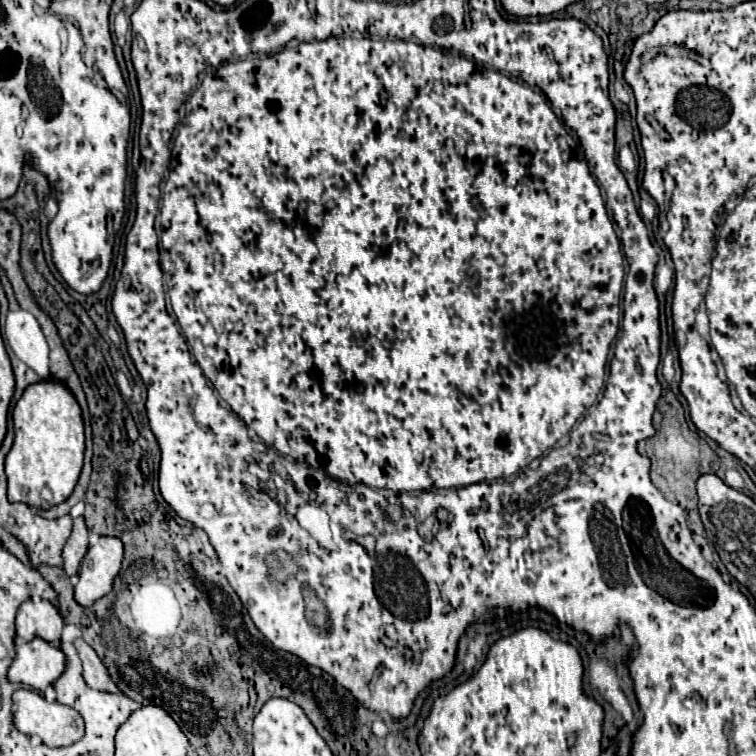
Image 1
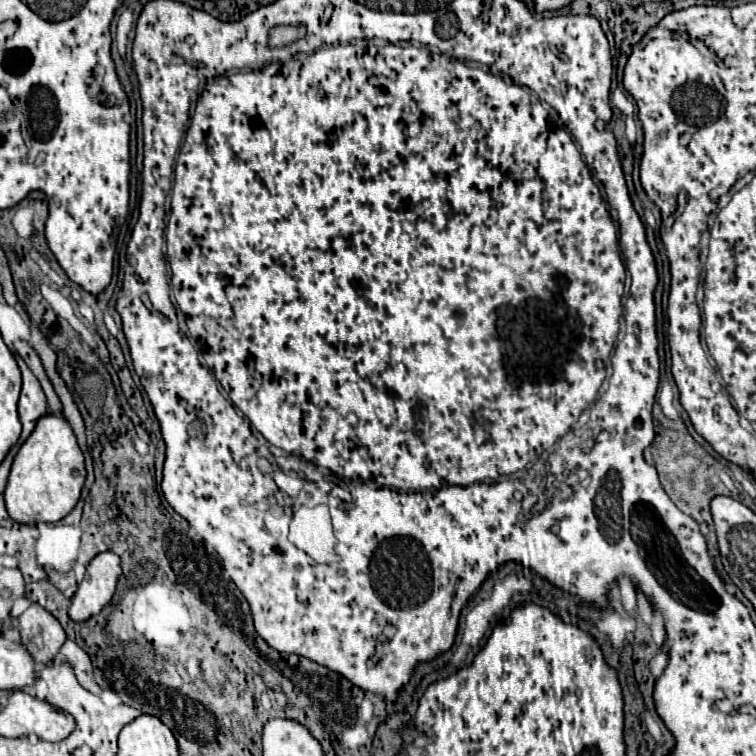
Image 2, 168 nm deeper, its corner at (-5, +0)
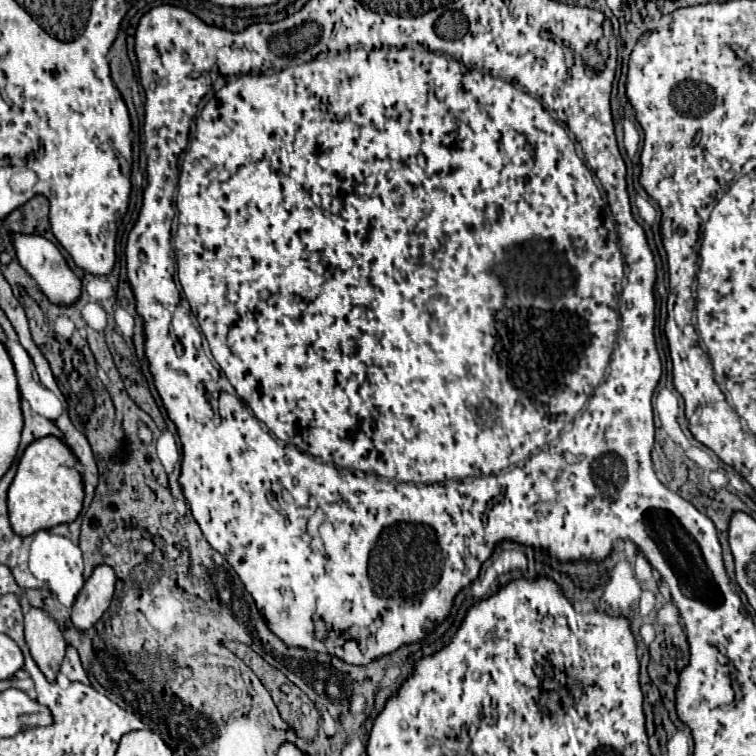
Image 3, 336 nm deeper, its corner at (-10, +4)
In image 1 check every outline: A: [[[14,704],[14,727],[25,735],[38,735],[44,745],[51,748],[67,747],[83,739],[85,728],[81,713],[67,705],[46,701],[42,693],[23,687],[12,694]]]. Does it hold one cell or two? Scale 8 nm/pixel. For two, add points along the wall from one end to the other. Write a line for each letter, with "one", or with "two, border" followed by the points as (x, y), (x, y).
A: one

